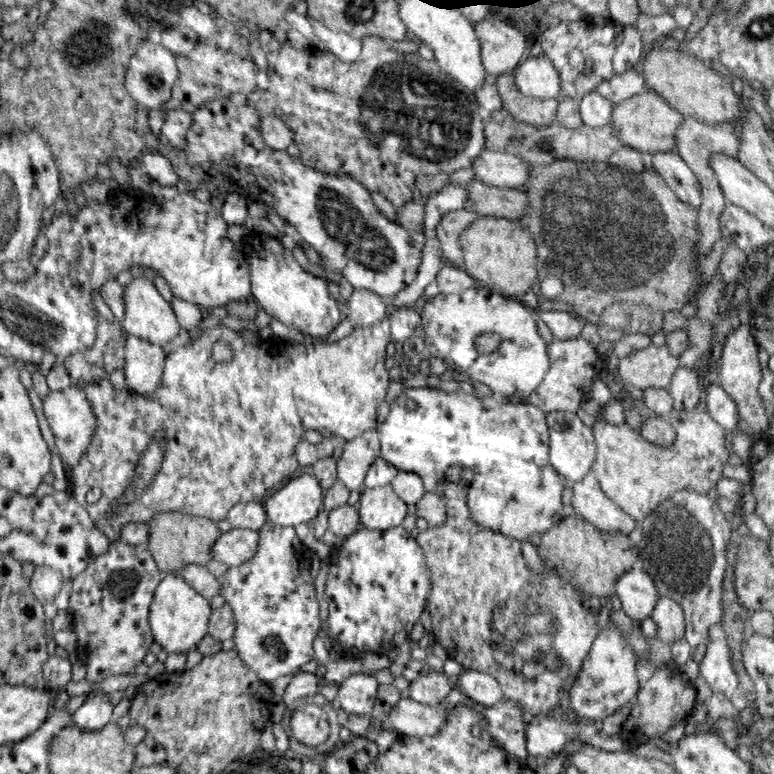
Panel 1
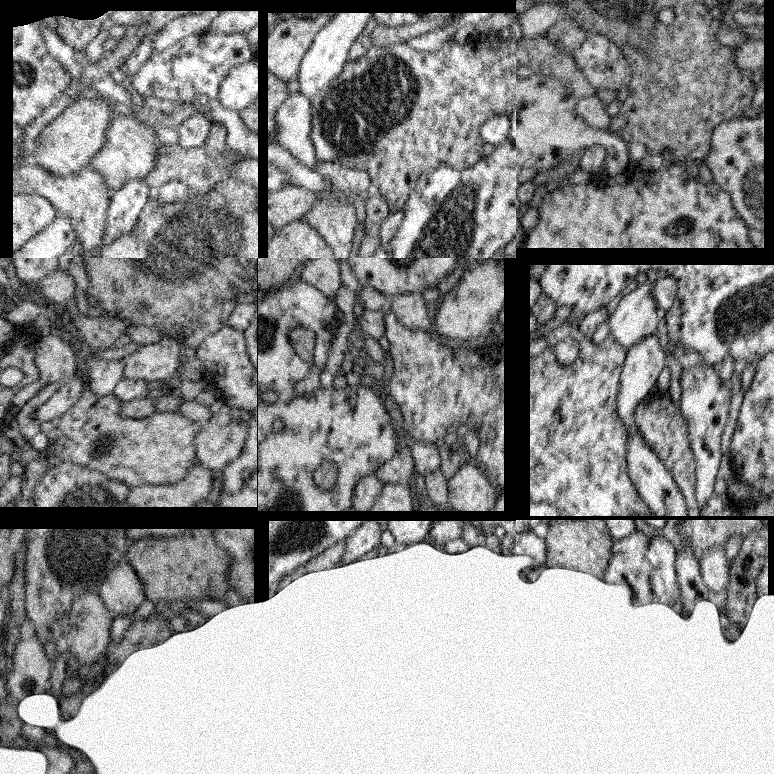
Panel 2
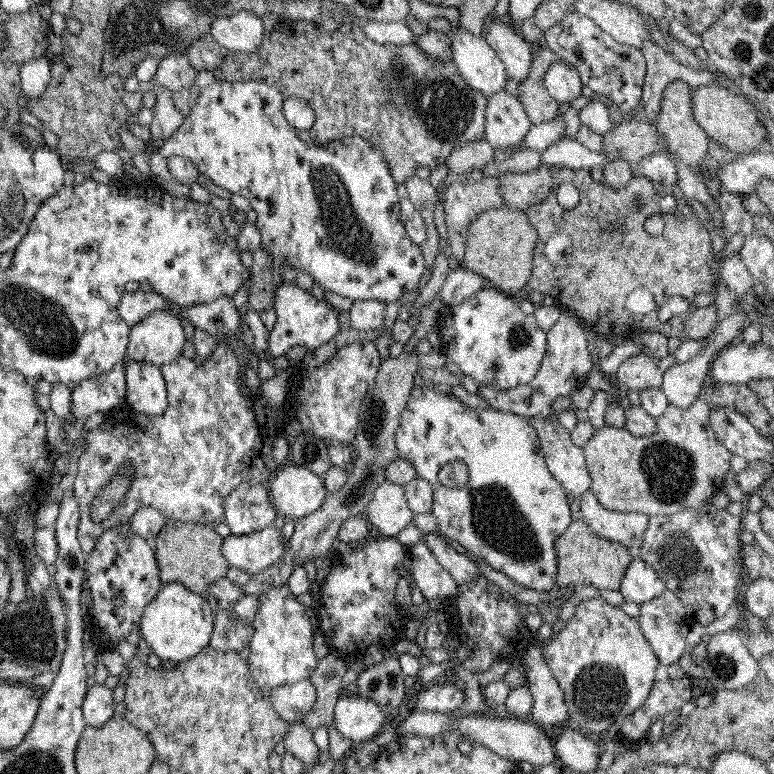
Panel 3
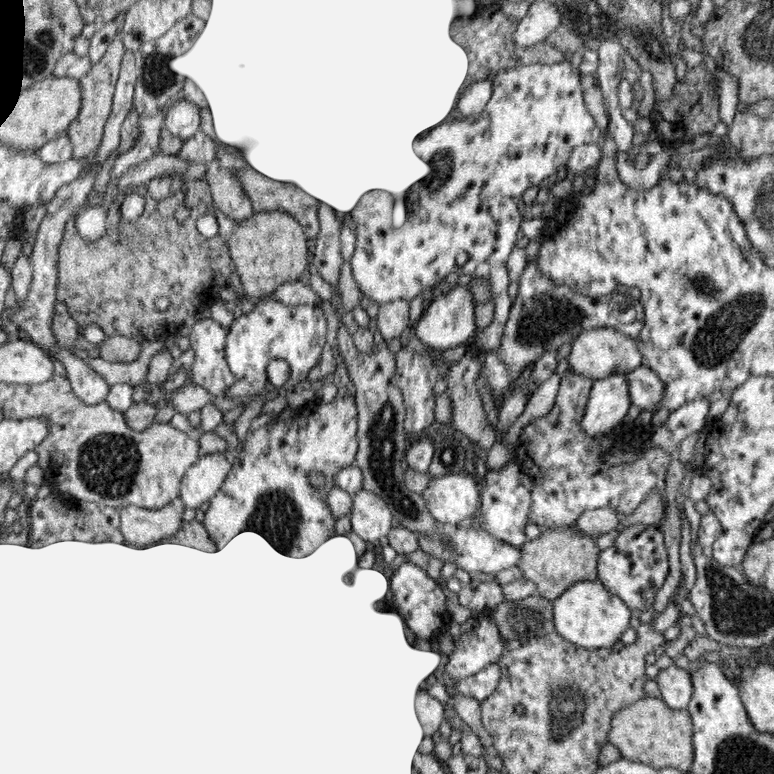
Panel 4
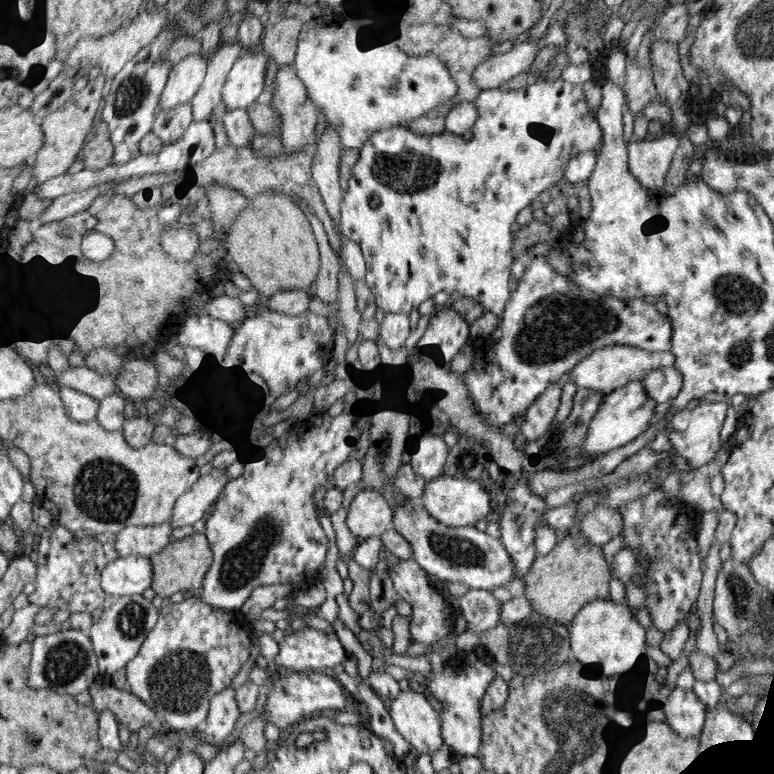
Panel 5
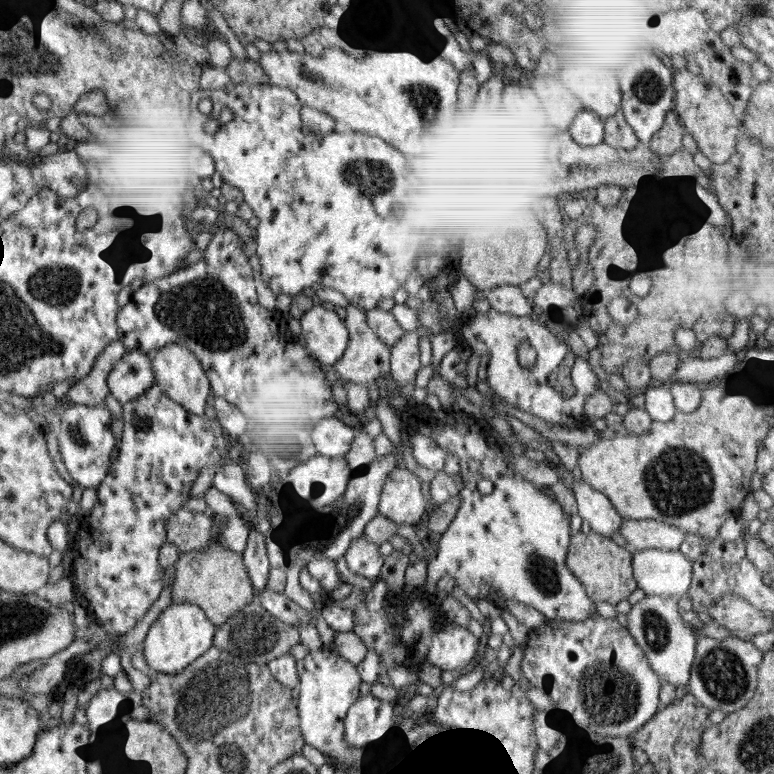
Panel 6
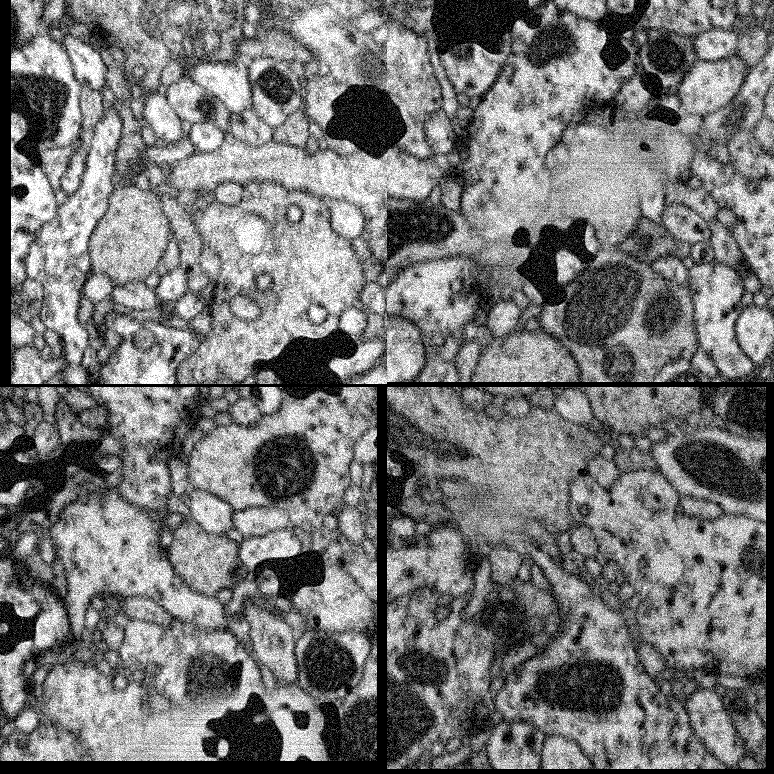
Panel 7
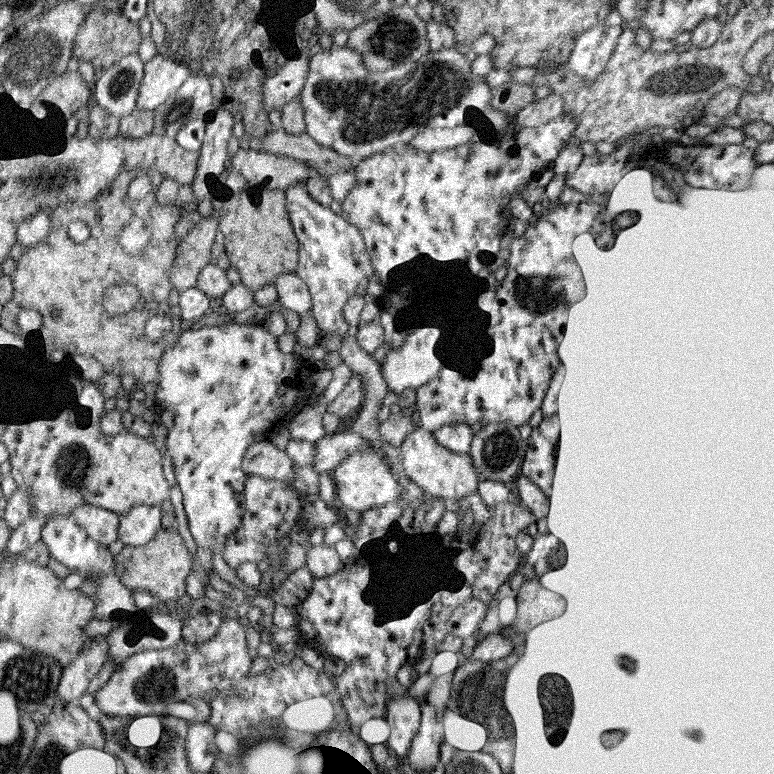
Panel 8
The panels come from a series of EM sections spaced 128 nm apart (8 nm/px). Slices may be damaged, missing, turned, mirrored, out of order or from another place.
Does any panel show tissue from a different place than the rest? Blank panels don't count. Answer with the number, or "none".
none

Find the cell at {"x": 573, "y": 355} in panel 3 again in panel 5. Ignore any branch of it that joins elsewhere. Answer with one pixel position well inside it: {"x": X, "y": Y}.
{"x": 201, "y": 331}

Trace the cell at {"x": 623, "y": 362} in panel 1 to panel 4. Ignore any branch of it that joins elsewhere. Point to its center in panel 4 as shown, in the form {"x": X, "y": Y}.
{"x": 130, "y": 374}

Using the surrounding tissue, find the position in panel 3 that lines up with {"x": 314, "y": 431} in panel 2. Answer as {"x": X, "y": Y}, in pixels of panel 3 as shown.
{"x": 468, "y": 437}

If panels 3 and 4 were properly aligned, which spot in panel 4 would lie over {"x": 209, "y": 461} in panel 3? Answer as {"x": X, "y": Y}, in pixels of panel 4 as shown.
{"x": 544, "y": 466}

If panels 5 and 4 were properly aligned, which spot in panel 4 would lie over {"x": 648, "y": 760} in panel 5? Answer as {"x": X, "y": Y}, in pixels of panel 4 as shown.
{"x": 637, "y": 735}

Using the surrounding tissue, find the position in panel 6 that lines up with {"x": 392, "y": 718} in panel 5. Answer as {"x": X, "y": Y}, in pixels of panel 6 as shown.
{"x": 388, "y": 721}

